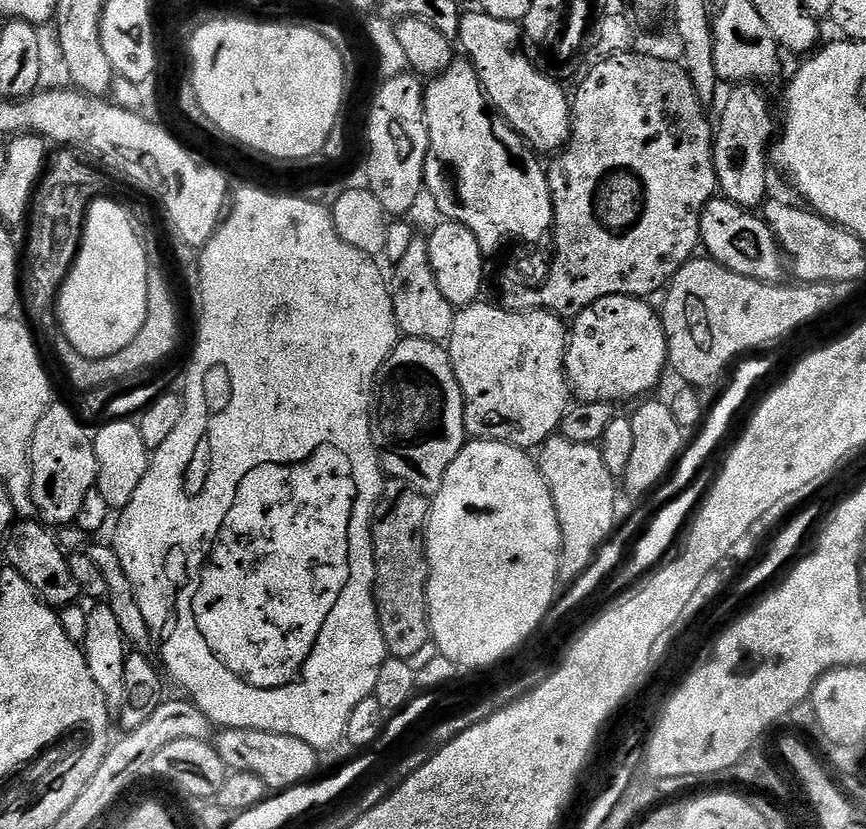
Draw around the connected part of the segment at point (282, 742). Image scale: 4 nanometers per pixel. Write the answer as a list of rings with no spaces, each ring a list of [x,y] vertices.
[[[225,728],[215,733],[214,747],[225,768],[233,772],[258,774],[269,790],[294,788],[315,777],[312,775],[316,772],[317,749],[302,742],[302,738],[249,728]]]

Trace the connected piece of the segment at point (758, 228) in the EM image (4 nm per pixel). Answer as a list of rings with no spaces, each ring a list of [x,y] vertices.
[[[714,198],[704,207],[700,219],[700,243],[711,259],[726,266],[734,274],[776,282],[781,279],[780,271],[783,273],[786,268],[780,245],[776,243],[776,236],[768,228],[768,223],[755,211],[739,208],[734,202],[723,198]]]

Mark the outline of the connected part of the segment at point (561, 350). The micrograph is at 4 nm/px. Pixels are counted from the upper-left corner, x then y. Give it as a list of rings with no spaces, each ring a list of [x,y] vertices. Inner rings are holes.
[[[477,302],[468,305],[466,308],[459,309],[454,318],[454,330],[446,341],[448,357],[452,360],[452,369],[458,378],[458,386],[464,395],[464,431],[469,437],[478,440],[497,440],[503,444],[513,444],[516,448],[525,450],[535,449],[559,429],[562,418],[570,407],[570,385],[566,371],[568,337],[570,335],[569,329],[561,317],[550,312],[541,312],[539,310],[509,312],[508,309],[503,306],[497,306],[497,308],[495,308],[492,304],[484,303],[485,302]]]

